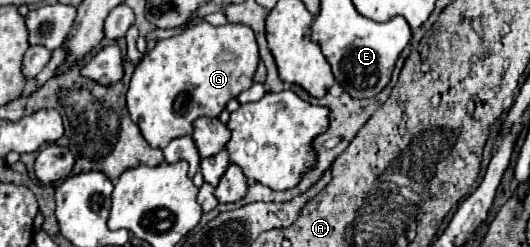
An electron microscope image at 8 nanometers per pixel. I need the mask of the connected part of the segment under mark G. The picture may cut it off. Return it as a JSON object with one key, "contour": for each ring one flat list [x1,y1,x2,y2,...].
{"contour":[[207,22,191,28,191,34,179,34,157,42,157,46,143,56,137,64,131,86,127,92,127,110,131,120,139,126,145,140,155,148,165,148,173,138,189,136,193,132,193,120,199,116,219,116,231,98,237,98,243,90,251,88,253,74,257,70,259,50,253,30,243,24,211,26]]}

